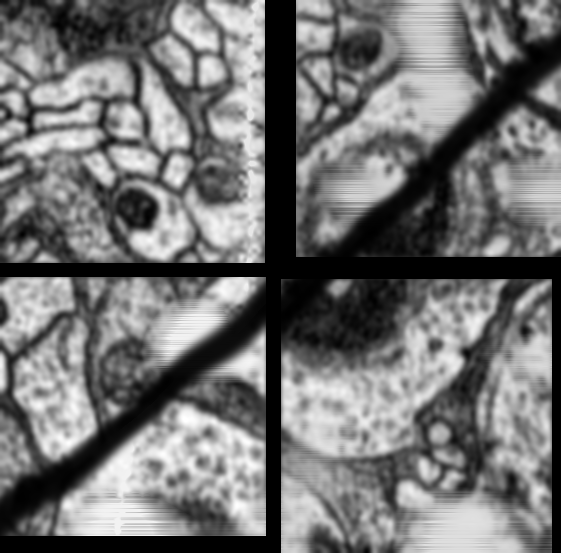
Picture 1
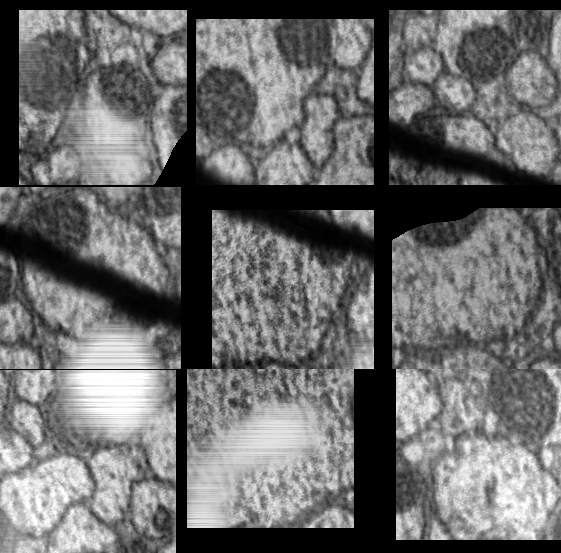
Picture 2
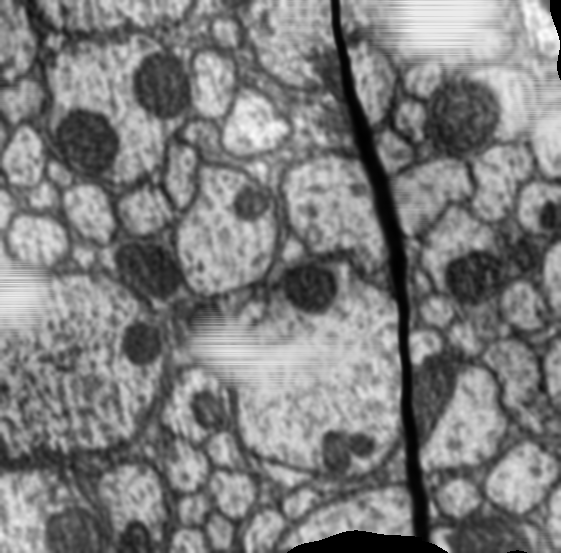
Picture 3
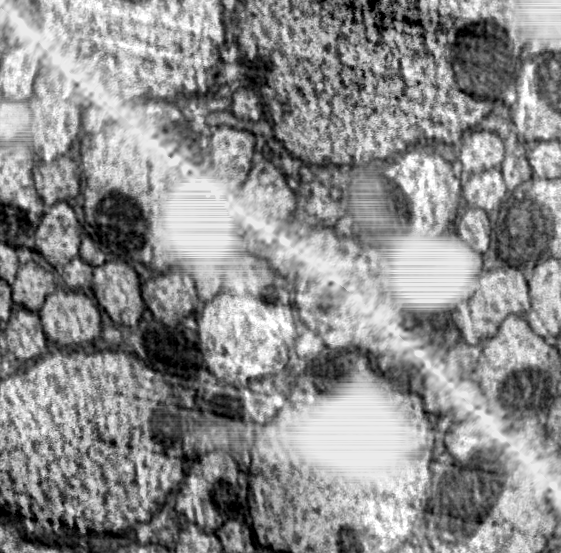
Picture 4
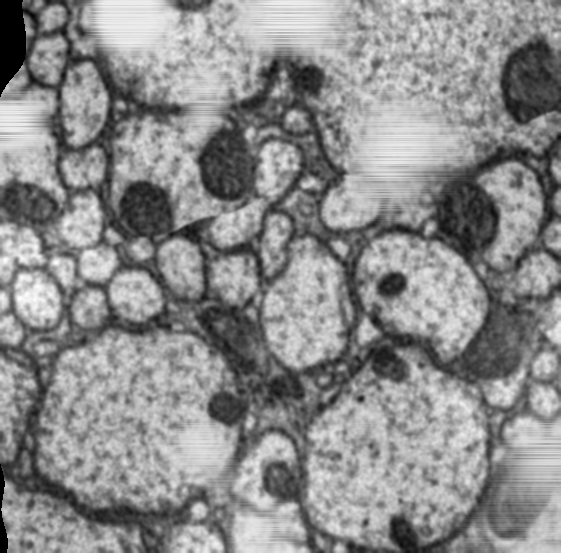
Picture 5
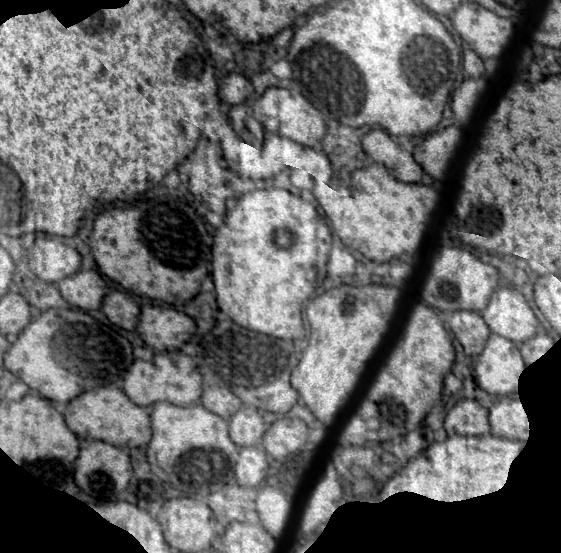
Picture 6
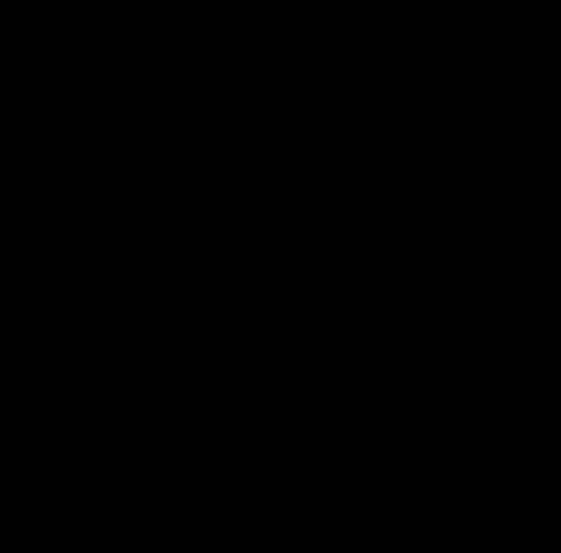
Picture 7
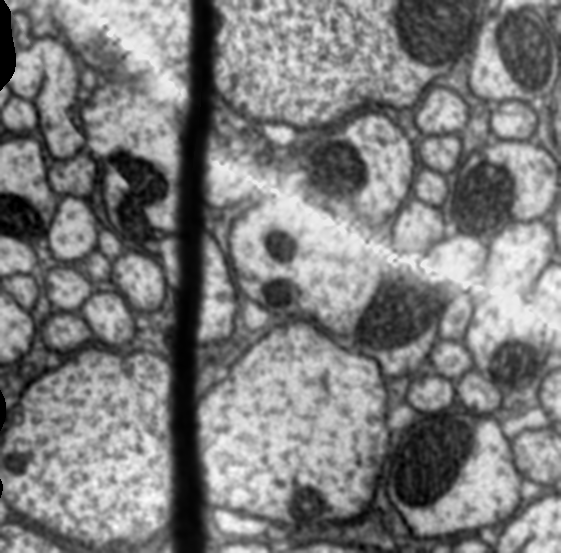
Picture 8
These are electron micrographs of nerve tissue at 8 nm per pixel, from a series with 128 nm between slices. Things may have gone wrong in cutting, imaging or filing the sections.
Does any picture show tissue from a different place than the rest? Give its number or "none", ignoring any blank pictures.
1

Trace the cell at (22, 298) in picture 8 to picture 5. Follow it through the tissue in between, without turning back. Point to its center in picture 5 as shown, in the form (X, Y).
(62, 268)

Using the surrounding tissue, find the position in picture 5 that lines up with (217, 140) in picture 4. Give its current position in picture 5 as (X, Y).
(265, 149)

